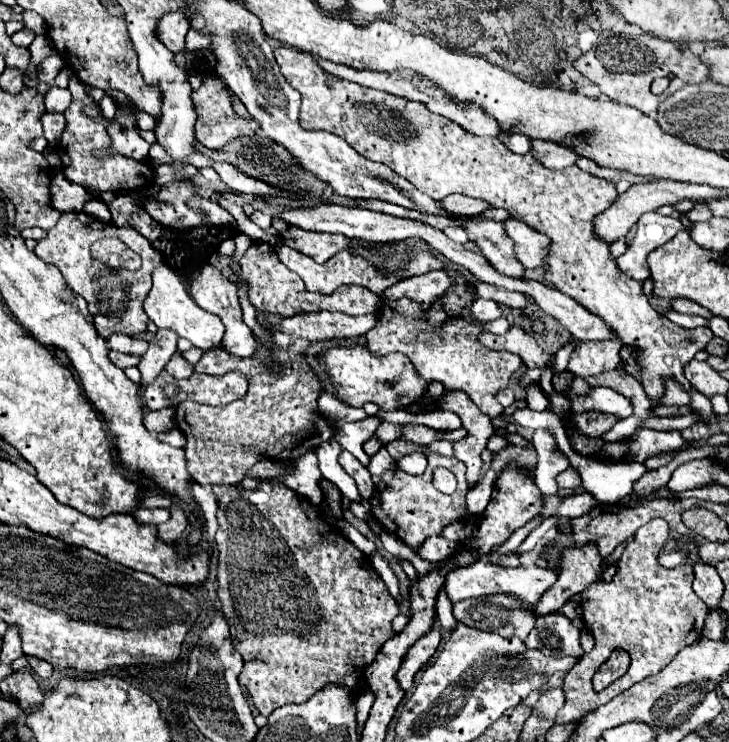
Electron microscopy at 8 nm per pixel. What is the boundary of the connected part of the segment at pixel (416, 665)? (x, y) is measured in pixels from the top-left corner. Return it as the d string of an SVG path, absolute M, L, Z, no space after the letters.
M432 630L410 647L396 674L396 679L404 691L413 686L415 675L432 658L432 654L438 650L440 640L442 640L440 632Z

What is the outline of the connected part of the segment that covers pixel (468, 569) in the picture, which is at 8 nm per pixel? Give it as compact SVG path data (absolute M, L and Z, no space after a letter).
M480 556L476 562L468 564L468 566L456 566L446 574L446 594L452 602L460 602L466 598L480 598L480 596L488 596L488 594L516 594L532 604L538 604L542 594L556 582L558 572L556 568L504 568L498 564L492 564L486 556Z

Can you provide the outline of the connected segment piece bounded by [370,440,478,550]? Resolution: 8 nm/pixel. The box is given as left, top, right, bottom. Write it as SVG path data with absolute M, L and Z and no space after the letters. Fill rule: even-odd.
M396 440L396 442L388 444L386 448L392 456L392 468L388 468L380 476L380 484L376 486L376 492L370 498L370 504L372 504L372 516L376 518L378 524L388 528L390 534L396 534L410 550L416 550L418 546L424 544L426 538L438 536L452 522L466 522L466 524L472 524L472 526L478 522L478 516L472 516L466 508L468 484L466 484L466 466L464 466L464 462L460 462L454 456L448 458L448 456L436 454L428 448L428 444L414 444L414 442L408 442L408 440ZM414 452L424 454L426 460L428 460L428 468L422 476L412 476L412 474L406 474L404 470L398 468L398 460L402 456L414 454ZM438 466L448 468L458 480L458 488L452 496L446 496L446 494L438 492L432 484L432 470L438 468Z

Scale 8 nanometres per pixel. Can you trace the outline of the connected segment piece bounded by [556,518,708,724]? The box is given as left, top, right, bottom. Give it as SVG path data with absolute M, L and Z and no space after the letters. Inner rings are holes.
M656 518L644 524L640 530L636 530L634 542L624 548L616 576L610 582L594 582L580 592L582 616L596 644L564 678L562 690L566 694L566 704L556 716L558 724L578 722L584 718L584 714L606 704L620 692L628 690L632 684L658 674L682 648L700 638L704 618L708 616L708 606L692 590L692 566L682 564L666 570L658 564L658 552L664 548L668 538L670 528L664 520ZM614 650L626 650L630 654L630 668L608 688L594 692L592 676Z

